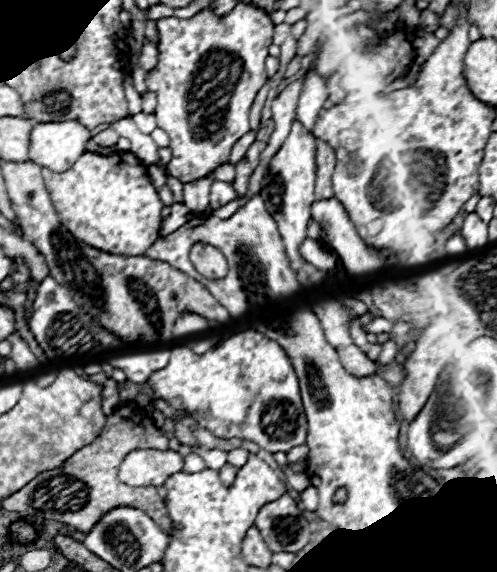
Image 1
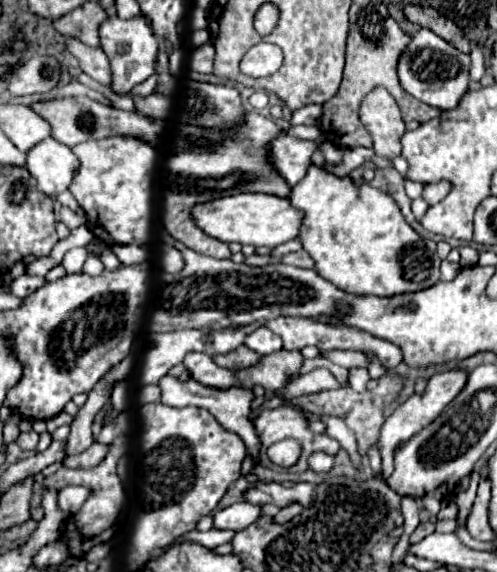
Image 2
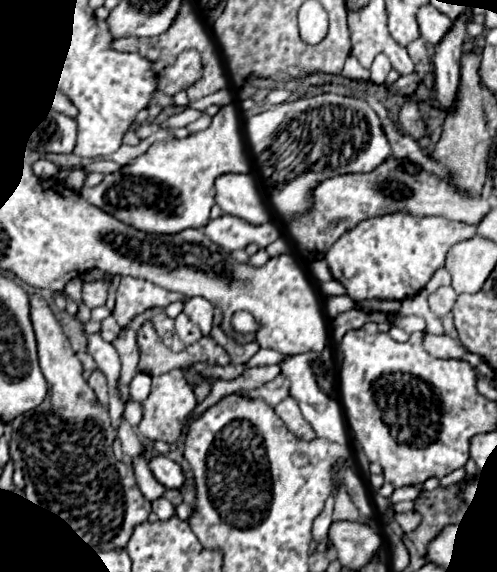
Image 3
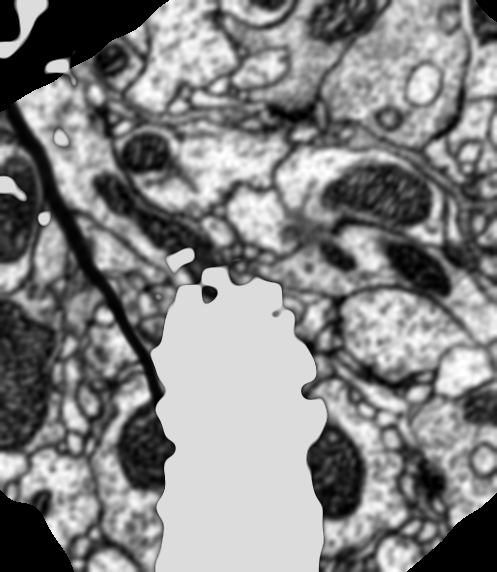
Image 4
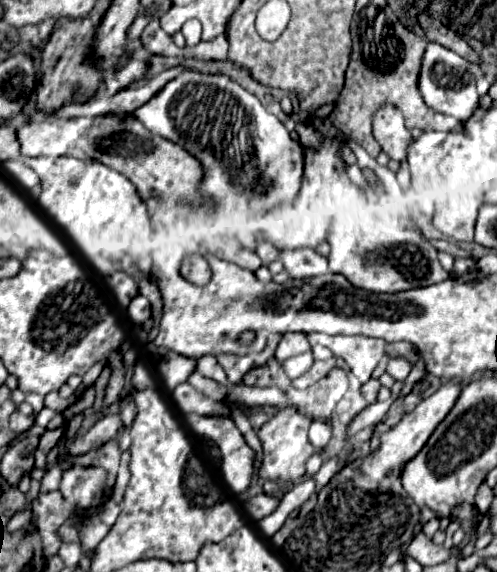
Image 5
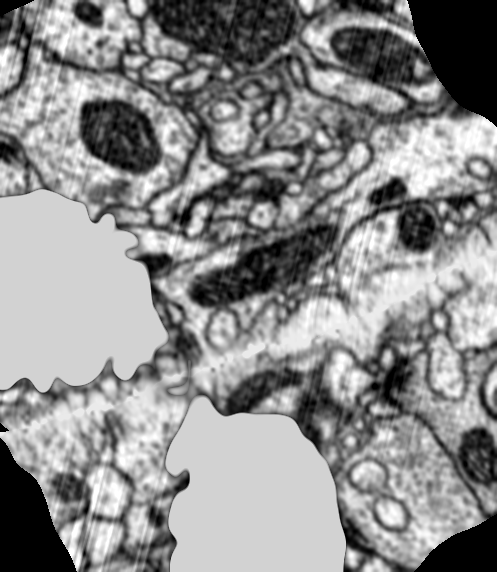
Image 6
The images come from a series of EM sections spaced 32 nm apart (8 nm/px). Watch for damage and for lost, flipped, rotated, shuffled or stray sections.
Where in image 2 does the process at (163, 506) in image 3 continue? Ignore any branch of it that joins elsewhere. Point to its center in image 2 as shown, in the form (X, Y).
(208, 540)

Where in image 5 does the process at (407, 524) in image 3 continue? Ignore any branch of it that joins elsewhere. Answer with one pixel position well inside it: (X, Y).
(21, 424)

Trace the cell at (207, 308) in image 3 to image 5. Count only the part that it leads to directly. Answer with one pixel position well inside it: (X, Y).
(293, 344)

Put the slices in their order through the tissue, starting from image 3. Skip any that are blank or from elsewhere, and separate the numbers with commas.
3, 5, 4, 1, 6, 2

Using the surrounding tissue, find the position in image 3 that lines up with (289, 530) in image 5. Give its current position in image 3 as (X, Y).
(125, 481)

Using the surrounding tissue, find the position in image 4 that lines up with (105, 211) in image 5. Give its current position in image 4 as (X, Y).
(385, 321)

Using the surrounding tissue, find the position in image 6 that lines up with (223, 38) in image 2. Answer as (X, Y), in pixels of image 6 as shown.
(345, 510)

